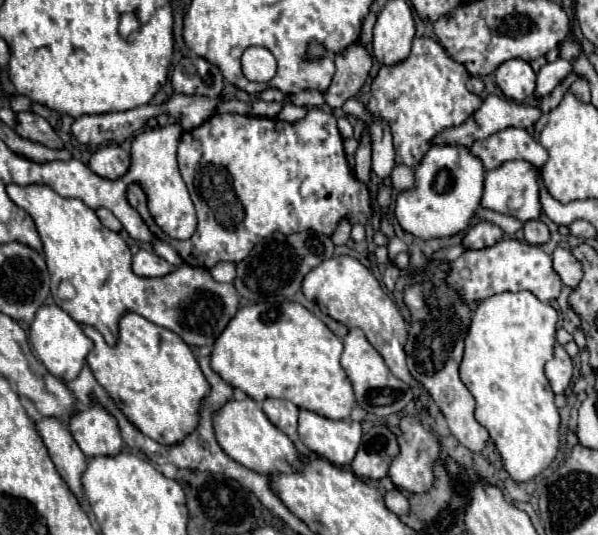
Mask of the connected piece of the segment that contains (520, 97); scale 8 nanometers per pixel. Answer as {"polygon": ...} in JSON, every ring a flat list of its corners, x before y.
{"polygon":[[507,60,503,62,497,72,495,72,495,80,497,86,501,88,501,92,515,102,525,102,533,96,535,90,535,72,531,70,529,62,525,60]]}

